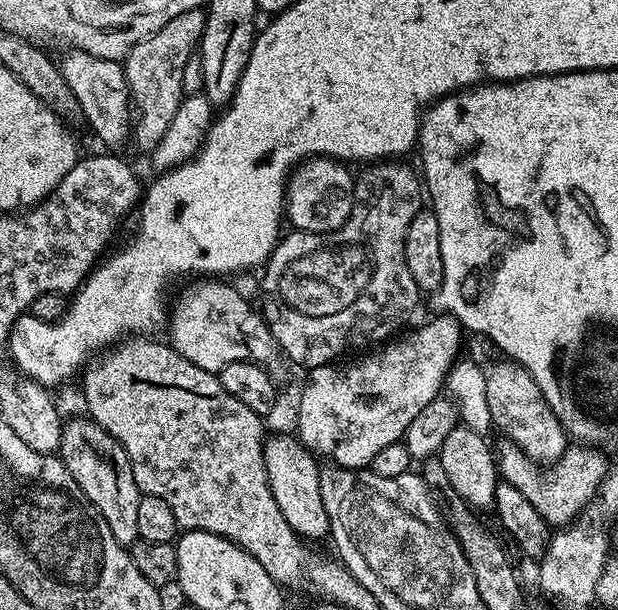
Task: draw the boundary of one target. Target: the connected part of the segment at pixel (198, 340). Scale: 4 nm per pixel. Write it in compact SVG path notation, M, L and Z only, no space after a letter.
M202 281L199 287L194 287L178 304L173 304L168 315L168 343L173 350L178 351L192 365L200 365L200 369L215 373L224 370L236 361L248 361L270 365L274 358L279 358L280 348L274 341L274 334L266 324L265 318L250 308L250 303L234 287L229 287L226 281Z

